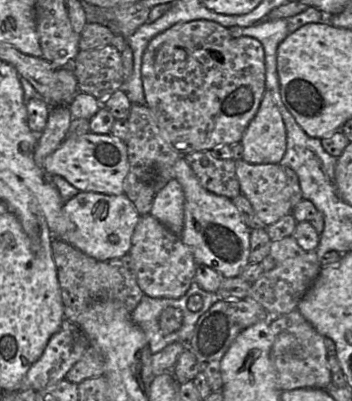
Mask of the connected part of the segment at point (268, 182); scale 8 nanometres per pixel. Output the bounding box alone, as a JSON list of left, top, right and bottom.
[235,161,292,227]

